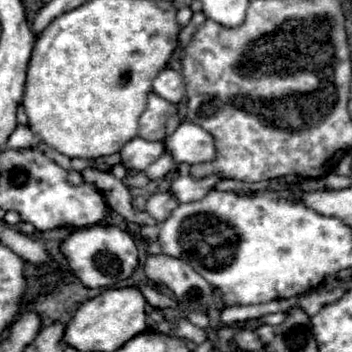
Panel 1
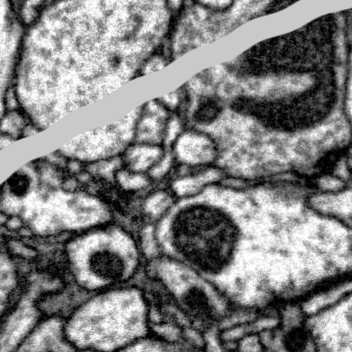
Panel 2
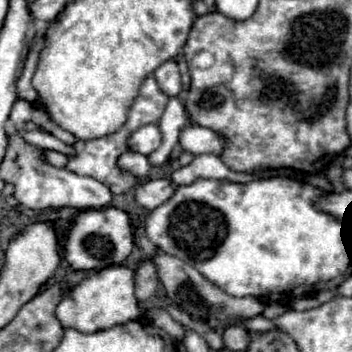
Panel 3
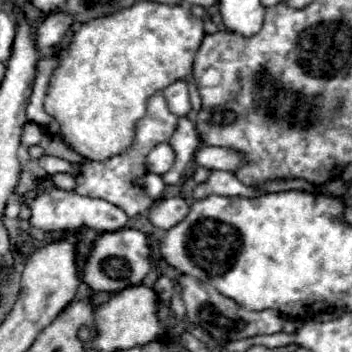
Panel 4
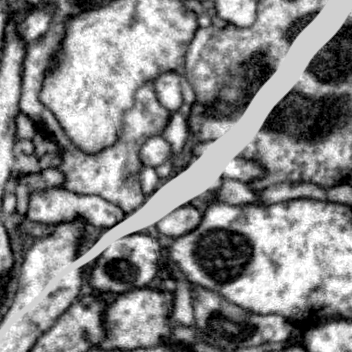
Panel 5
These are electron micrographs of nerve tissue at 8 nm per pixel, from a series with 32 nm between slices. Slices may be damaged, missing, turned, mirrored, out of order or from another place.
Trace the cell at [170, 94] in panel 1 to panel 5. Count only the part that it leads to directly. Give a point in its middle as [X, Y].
[167, 87]

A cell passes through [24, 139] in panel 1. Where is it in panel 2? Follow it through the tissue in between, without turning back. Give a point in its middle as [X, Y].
[13, 124]

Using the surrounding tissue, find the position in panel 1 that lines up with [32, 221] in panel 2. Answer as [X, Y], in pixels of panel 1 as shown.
[32, 215]

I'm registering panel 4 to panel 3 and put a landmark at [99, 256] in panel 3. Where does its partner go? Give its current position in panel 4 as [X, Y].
[116, 278]

